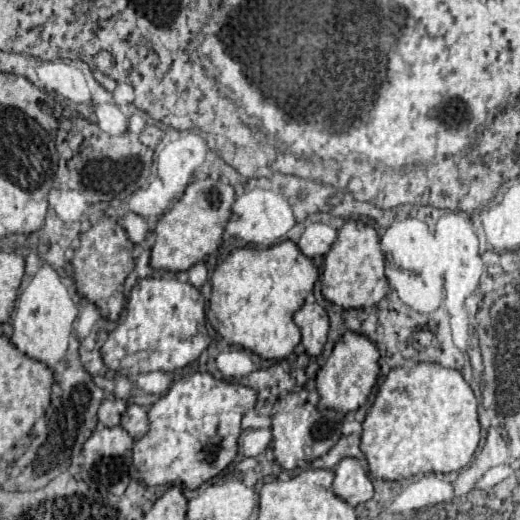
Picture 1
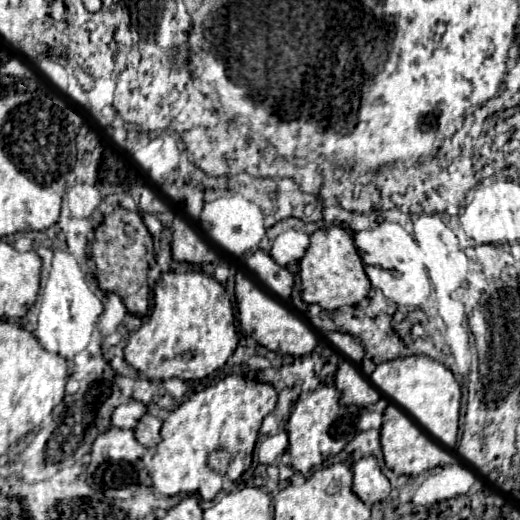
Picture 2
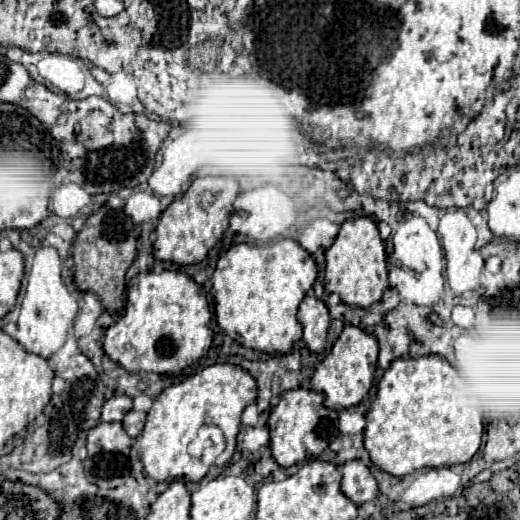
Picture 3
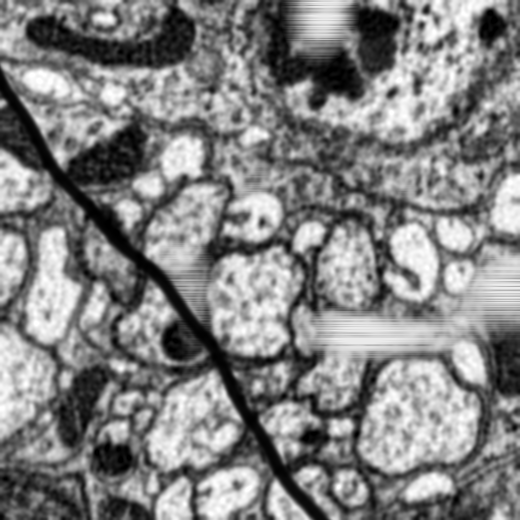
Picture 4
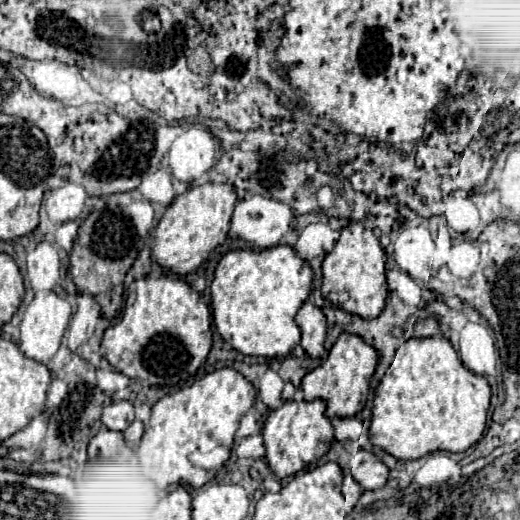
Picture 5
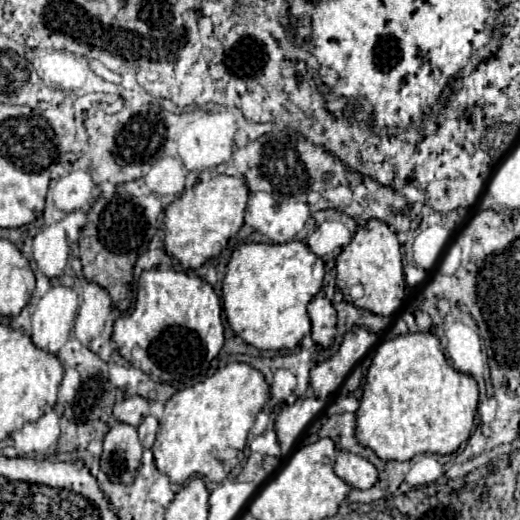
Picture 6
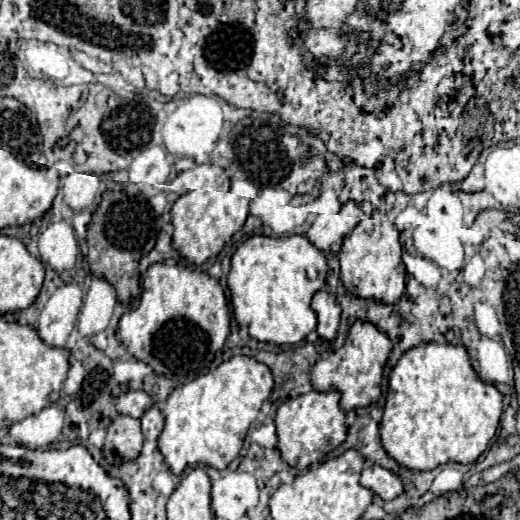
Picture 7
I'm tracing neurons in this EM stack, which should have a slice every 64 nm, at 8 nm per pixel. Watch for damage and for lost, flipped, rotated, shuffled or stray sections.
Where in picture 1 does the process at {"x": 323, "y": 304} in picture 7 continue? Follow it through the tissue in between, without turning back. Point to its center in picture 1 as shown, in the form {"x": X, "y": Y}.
{"x": 313, "y": 321}

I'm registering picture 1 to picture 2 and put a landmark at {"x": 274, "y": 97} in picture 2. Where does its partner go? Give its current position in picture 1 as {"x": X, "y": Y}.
{"x": 292, "y": 91}

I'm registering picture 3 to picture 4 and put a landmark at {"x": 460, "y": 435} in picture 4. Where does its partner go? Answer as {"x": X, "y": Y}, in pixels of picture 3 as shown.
{"x": 464, "y": 434}

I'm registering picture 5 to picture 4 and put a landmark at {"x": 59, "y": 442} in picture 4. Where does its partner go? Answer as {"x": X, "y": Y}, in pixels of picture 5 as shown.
{"x": 48, "y": 453}

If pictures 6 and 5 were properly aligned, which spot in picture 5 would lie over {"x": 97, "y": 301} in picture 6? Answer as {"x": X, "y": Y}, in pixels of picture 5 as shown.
{"x": 88, "y": 307}

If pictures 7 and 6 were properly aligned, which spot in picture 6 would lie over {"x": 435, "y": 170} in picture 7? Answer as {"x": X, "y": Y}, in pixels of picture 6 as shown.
{"x": 460, "y": 184}

